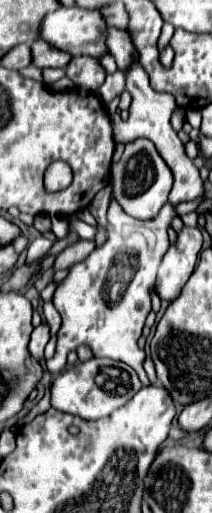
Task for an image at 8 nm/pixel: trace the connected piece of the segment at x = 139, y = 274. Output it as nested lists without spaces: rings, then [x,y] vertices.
[[[112,196],[108,208],[106,244],[96,248],[84,262],[74,264],[70,274],[58,284],[54,292],[52,302],[62,316],[62,328],[58,330],[56,354],[54,358],[46,360],[46,368],[52,376],[64,372],[68,352],[76,350],[80,344],[88,344],[94,356],[126,362],[138,372],[142,384],[150,386],[150,380],[142,368],[144,350],[138,348],[136,340],[140,338],[142,326],[152,308],[148,290],[154,286],[158,264],[170,246],[168,228],[176,216],[176,208],[168,202],[156,218],[136,220],[128,216]]]

